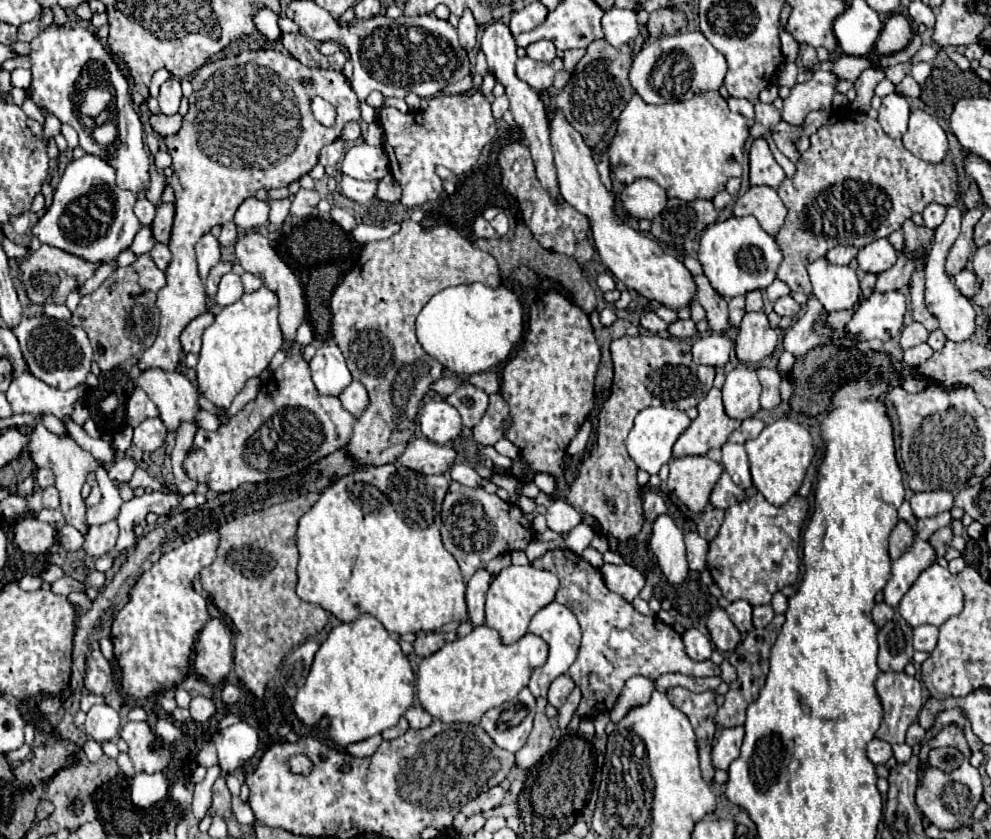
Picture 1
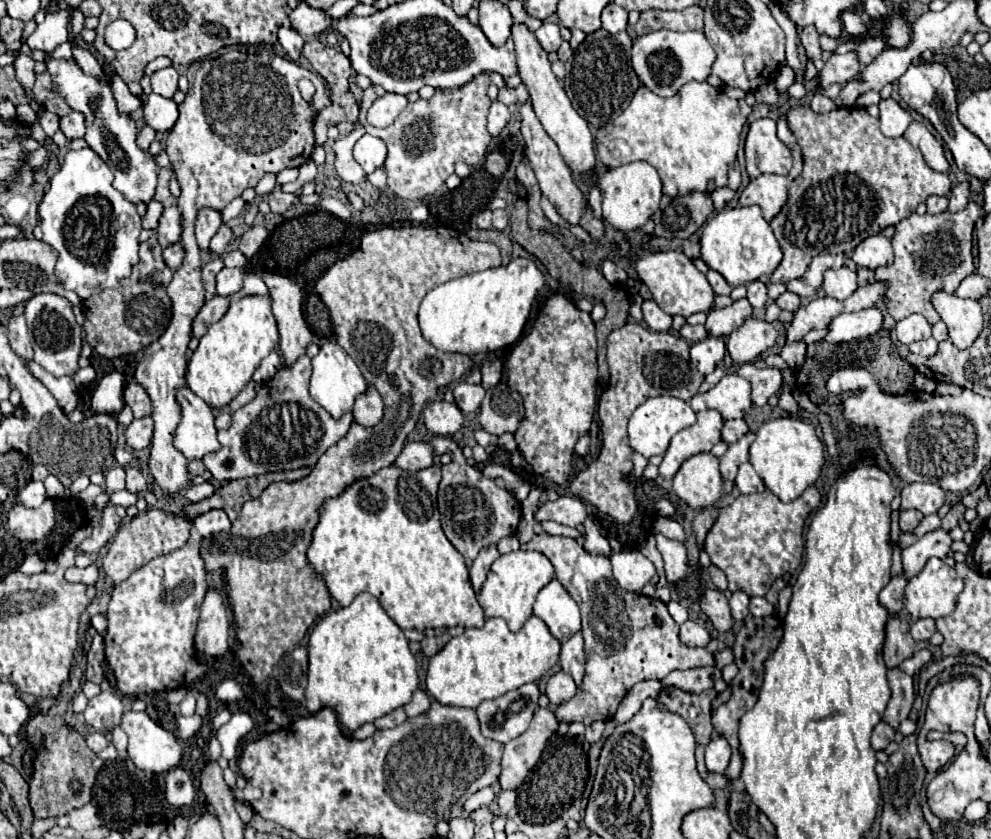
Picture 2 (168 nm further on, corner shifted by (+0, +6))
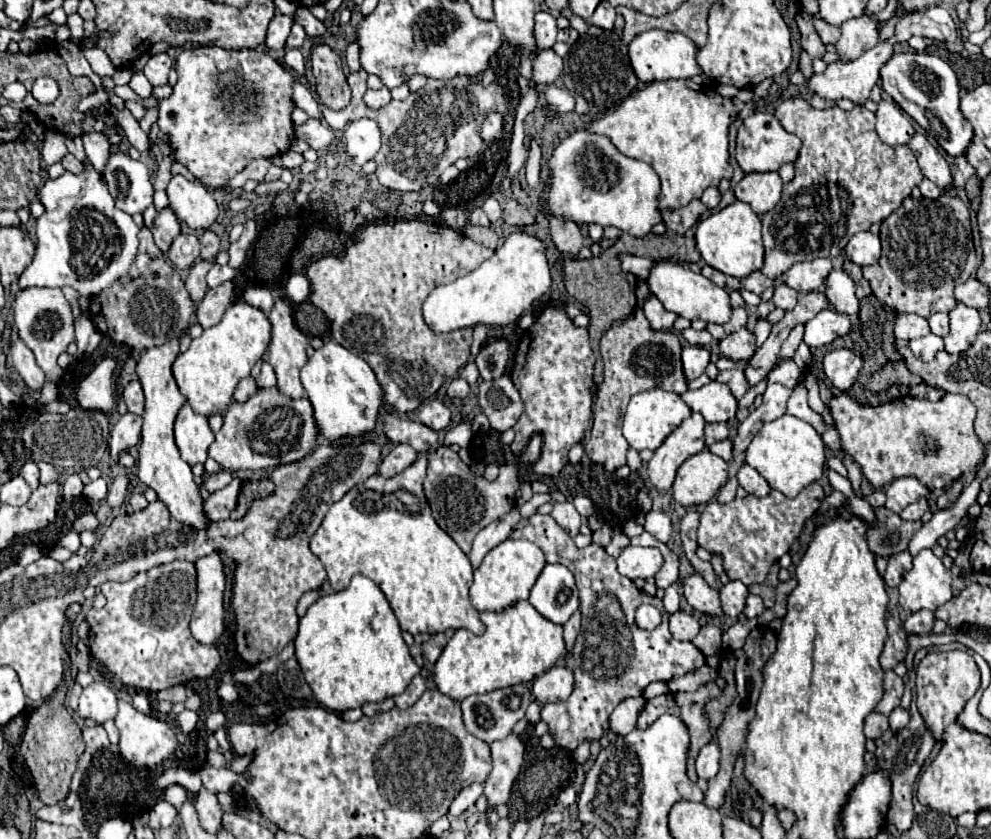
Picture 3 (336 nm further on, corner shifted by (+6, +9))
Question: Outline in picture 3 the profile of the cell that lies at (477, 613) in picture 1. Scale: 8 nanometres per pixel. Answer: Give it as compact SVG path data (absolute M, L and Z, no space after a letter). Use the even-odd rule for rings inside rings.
M512 507L512 511L508 511L504 517L492 521L488 527L484 527L476 537L474 537L474 543L472 543L472 551L468 553L470 557L470 563L472 567L476 569L484 555L494 549L496 545L500 545L504 539L508 539L508 535L512 533L512 529L518 525L520 521L520 509L518 507Z

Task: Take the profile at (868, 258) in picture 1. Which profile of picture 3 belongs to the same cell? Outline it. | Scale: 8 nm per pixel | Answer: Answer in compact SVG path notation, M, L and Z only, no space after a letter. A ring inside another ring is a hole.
M870 231L856 233L848 241L844 251L846 251L846 257L860 267L874 265L874 261L878 261L878 257L880 257L880 237L872 235Z

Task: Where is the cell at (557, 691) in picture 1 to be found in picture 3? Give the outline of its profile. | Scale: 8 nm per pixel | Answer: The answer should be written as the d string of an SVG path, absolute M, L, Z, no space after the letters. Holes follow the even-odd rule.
M554 665L546 673L538 675L532 683L532 693L538 703L558 703L566 701L572 693L574 687L574 677L572 671L564 665Z

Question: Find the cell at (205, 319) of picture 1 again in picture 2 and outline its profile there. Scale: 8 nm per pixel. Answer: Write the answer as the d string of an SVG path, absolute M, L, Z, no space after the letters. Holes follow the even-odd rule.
M214 296L212 300L208 300L192 322L192 336L202 338L204 332L208 330L208 326L214 324L216 320L220 320L226 314L228 304L230 304L228 298L222 298L222 296Z

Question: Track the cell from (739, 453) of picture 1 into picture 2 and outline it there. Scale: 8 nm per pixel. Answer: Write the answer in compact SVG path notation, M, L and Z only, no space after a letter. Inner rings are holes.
M744 462L744 464L738 466L736 488L740 490L740 494L754 494L754 492L764 492L766 490L762 478L756 474L756 470L752 468L750 462Z

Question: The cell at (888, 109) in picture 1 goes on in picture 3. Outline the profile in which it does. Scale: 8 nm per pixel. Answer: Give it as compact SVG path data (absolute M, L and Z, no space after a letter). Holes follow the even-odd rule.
M880 101L878 111L876 111L876 131L878 137L886 145L908 145L910 139L914 137L914 127L910 119L892 103Z

